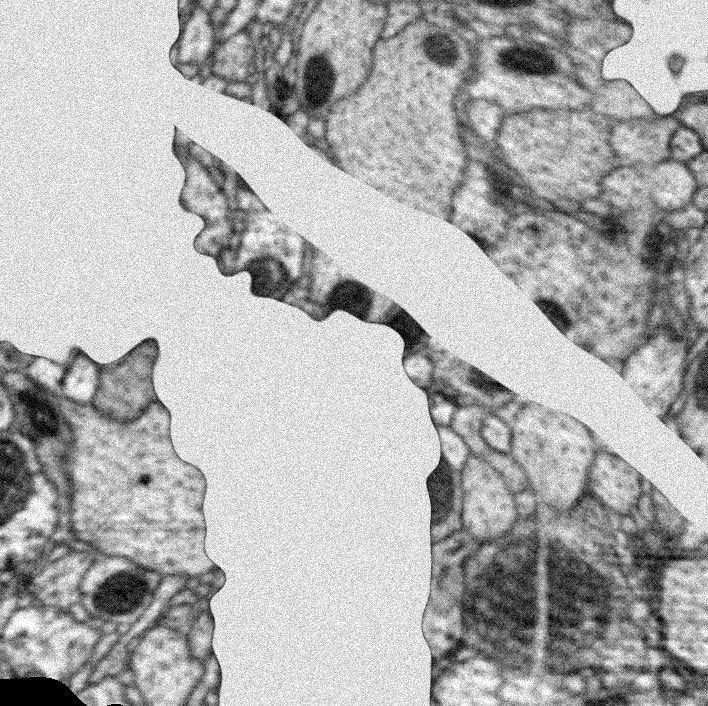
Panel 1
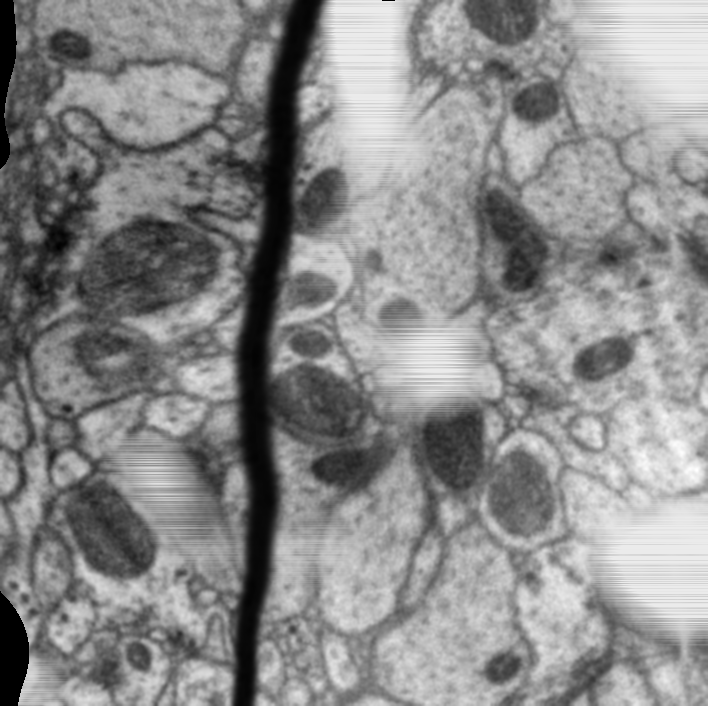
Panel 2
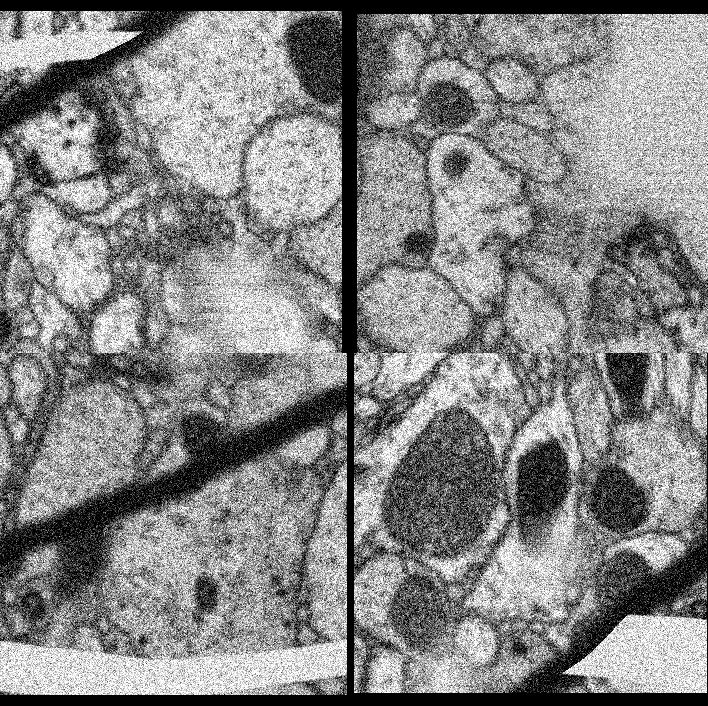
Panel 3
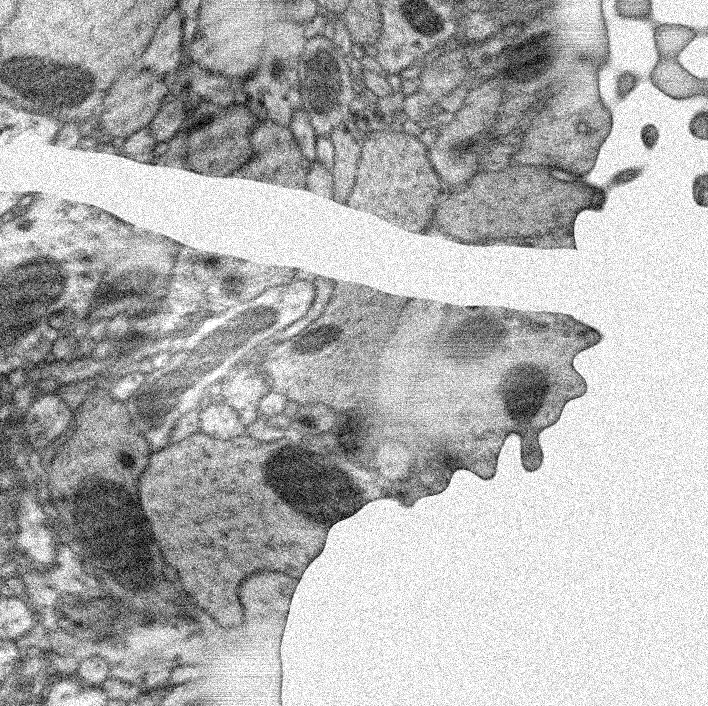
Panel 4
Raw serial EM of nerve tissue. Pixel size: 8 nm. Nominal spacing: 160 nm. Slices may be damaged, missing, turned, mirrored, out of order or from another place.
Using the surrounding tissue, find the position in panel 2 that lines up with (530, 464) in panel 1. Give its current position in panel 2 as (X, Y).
(635, 449)

